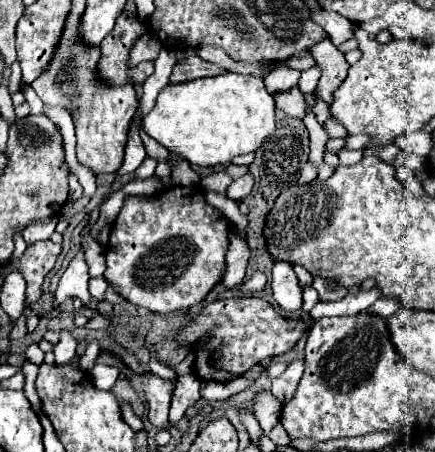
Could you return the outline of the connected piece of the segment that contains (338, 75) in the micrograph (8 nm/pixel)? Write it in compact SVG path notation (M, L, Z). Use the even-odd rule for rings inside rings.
M321 41L317 45L313 45L311 49L311 55L315 59L315 63L319 65L321 69L321 79L319 79L319 97L327 103L333 101L333 93L335 89L341 85L341 81L347 77L347 71L349 71L349 63L345 59L345 55L329 41Z

